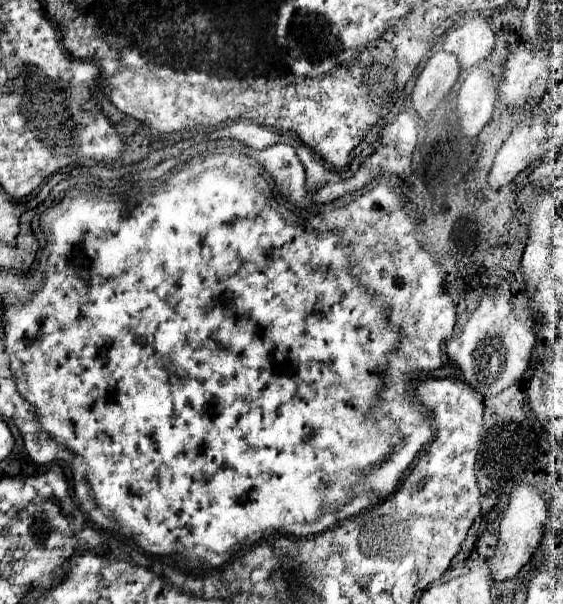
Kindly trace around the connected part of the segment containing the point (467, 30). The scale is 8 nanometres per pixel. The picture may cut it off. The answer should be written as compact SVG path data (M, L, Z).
M473 18L471 22L457 26L445 36L443 50L455 54L459 66L465 70L487 60L493 52L493 46L493 30L485 22L485 18Z

